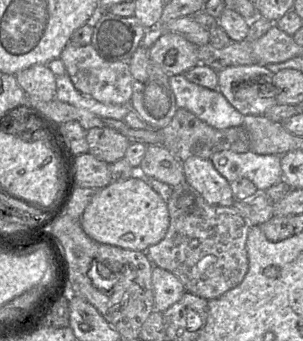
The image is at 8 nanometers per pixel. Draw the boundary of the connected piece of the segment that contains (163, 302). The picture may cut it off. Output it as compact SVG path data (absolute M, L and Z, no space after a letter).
M153 266L152 284L154 289L155 310L165 312L169 307L178 302L185 294L183 283L171 272Z

